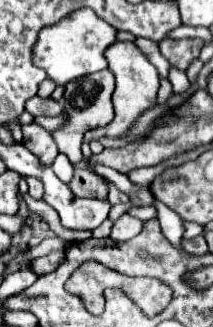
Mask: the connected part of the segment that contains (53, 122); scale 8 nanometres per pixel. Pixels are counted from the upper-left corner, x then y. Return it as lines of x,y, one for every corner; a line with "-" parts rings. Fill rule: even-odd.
63,111
56,117
35,117
34,122
47,129
47,131
52,132
53,130
63,126
66,123
67,119
67,113

